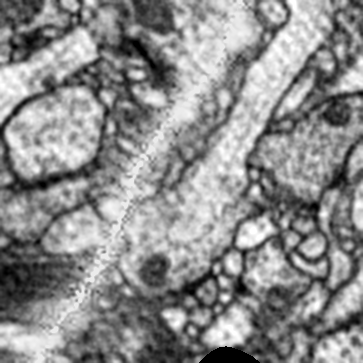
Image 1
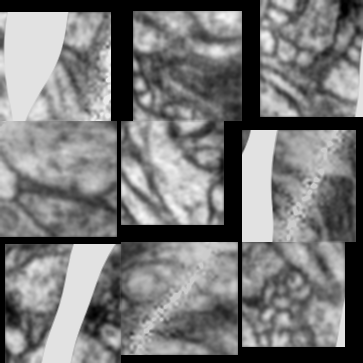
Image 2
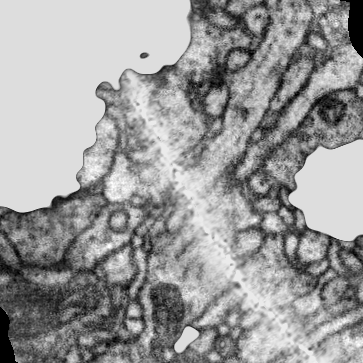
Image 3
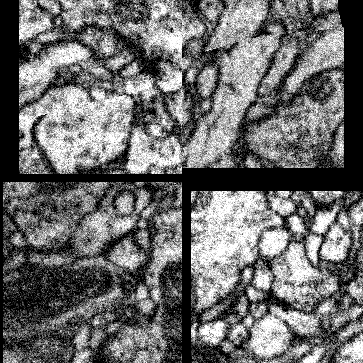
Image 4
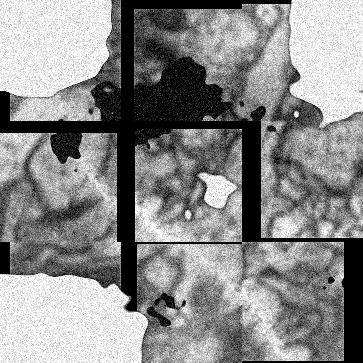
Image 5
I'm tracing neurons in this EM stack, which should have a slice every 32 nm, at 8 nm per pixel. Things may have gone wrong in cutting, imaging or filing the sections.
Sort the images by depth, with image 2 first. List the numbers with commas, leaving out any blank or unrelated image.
2, 3, 4, 5, 1

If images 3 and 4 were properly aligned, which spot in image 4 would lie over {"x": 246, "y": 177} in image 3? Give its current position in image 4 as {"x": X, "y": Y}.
{"x": 238, "y": 157}

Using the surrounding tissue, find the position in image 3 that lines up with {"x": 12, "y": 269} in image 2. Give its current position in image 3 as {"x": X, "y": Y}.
{"x": 219, "y": 29}

